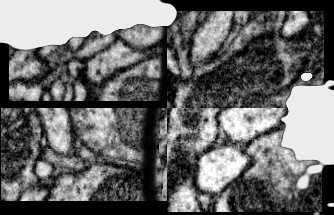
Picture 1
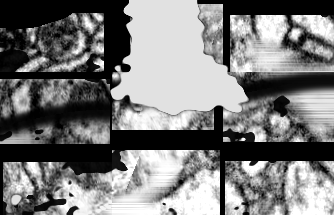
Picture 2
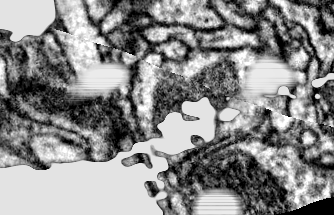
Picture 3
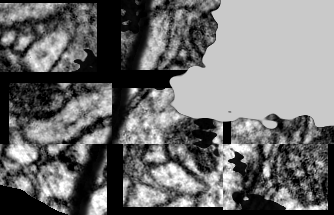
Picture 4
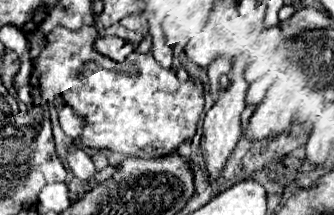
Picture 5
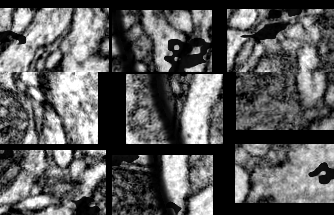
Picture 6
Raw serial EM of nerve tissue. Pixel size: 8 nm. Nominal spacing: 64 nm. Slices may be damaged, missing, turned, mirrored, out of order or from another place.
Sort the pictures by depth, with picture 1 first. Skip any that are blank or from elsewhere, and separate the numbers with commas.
1, 3, 6, 4, 5, 2

